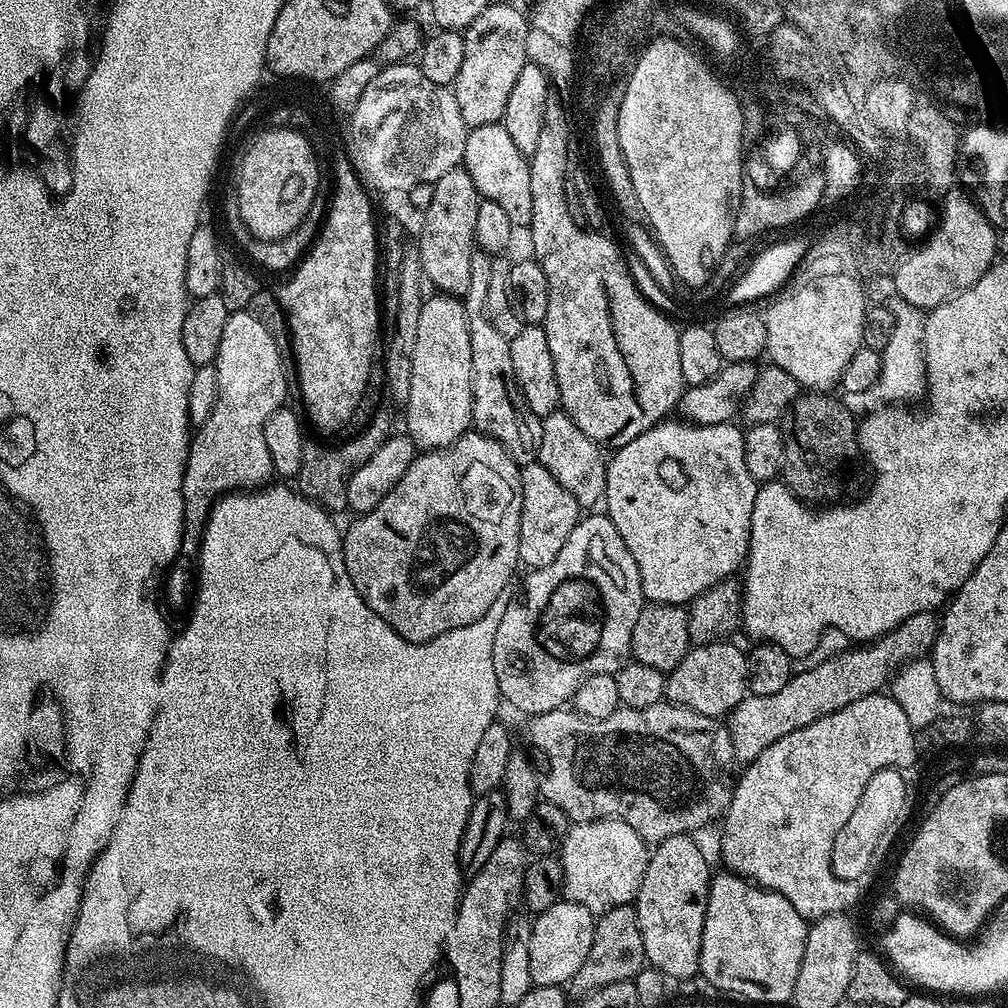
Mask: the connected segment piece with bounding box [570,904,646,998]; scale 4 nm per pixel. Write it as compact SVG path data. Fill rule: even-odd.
M632 904L614 906L614 910L599 913L596 929L594 930L594 946L590 946L590 954L578 974L570 981L571 995L576 998L589 996L602 986L610 986L610 982L635 981L646 966L644 947L642 946L642 930L638 926L636 910Z

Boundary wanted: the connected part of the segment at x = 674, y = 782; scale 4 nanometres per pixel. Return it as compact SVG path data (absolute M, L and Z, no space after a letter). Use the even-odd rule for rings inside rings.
M661 702L654 706L646 706L645 708L625 708L621 706L616 709L614 714L610 714L601 720L590 720L586 716L581 716L575 710L555 708L546 714L538 714L531 717L527 723L529 744L527 747L531 749L534 756L534 751L536 751L537 757L535 756L535 759L538 761L541 797L549 800L554 806L558 806L558 810L562 810L568 815L569 821L581 824L591 820L623 818L641 836L645 844L655 846L671 836L696 834L699 828L706 827L711 820L719 821L724 813L728 811L728 803L732 797L732 788L729 785L724 785L724 780L716 773L716 764L712 761L712 731L715 730L717 721L711 716L703 716L694 710L682 707L680 704Z

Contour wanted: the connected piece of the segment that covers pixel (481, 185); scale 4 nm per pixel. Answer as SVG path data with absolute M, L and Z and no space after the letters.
M503 123L487 124L471 129L466 138L462 168L468 172L479 195L490 202L498 202L506 210L513 229L527 230L534 218L534 201L530 198L529 157L514 146Z

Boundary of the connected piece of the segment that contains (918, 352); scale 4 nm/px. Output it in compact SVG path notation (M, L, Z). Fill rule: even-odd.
M896 298L893 301L891 301L890 307L894 314L894 330L890 333L890 342L886 342L886 346L880 352L882 374L878 374L878 382L874 382L874 386L870 386L868 392L847 394L846 396L848 407L860 414L873 411L878 406L875 404L907 405L912 402L908 400L916 400L919 396L921 399L928 386L926 362L924 361L925 313L919 308L910 306L910 302L905 300Z

